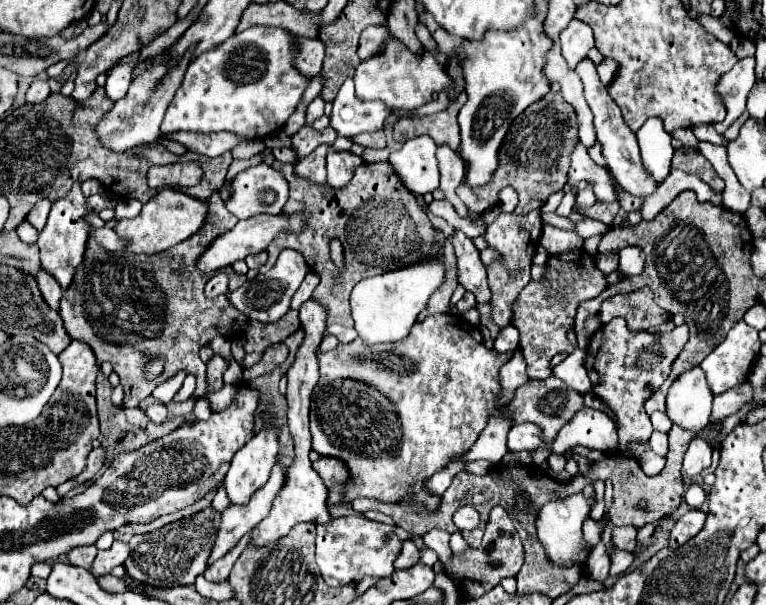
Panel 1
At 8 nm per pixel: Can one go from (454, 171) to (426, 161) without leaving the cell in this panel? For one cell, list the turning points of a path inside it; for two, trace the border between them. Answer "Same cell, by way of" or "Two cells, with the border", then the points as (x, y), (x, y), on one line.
Two cells, with the border (437, 146), (436, 157), (439, 163), (439, 170), (441, 175), (439, 187)

